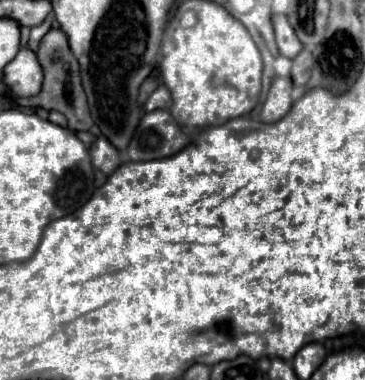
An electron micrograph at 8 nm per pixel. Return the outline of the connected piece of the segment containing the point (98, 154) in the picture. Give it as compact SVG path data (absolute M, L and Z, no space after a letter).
M99 136L99 138L95 140L95 144L91 146L89 154L91 154L93 166L95 166L97 170L101 170L103 174L107 174L107 176L109 176L113 170L117 170L117 166L121 164L121 160L119 160L119 150L117 150L105 136Z

